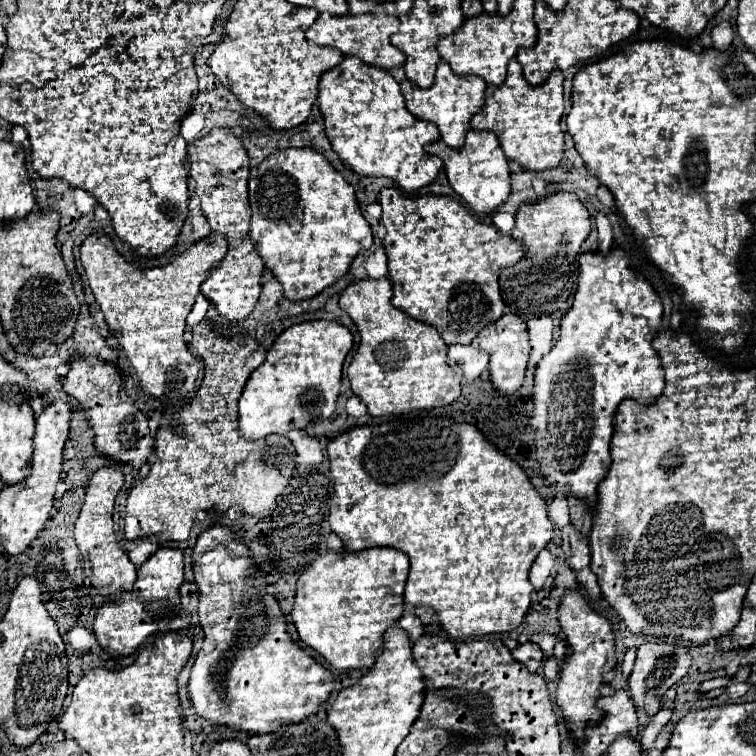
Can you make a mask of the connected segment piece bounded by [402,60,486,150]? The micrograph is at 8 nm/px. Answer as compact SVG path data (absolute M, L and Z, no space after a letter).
M440 60L436 70L436 82L428 90L422 90L408 80L402 82L402 94L406 98L408 112L424 122L436 124L442 140L454 150L460 150L464 146L466 134L470 130L470 116L474 116L474 112L480 112L484 108L484 90L486 90L484 80L480 80L478 76L466 76L466 78L456 76L444 60Z

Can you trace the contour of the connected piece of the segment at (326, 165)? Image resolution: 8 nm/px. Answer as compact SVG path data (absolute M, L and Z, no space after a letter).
M286 148L270 154L248 180L250 200L250 238L262 256L266 270L284 286L290 302L302 302L338 282L352 266L352 260L372 246L372 228L364 220L354 188L330 166L330 162L312 148Z

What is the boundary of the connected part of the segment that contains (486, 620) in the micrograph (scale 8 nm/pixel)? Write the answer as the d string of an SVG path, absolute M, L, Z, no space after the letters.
M426 412L420 414L404 414L396 416L388 422L382 422L378 426L360 426L350 432L340 434L328 444L328 456L330 456L330 474L334 482L334 496L330 504L330 530L340 536L344 550L350 552L360 552L376 546L386 546L386 548L396 548L404 552L410 558L410 574L406 580L406 592L404 592L404 602L408 606L430 606L436 610L436 618L440 628L448 634L448 638L474 638L474 636L484 636L484 634L498 634L498 632L508 632L514 630L526 610L530 608L532 602L532 592L534 586L528 580L528 572L540 550L546 548L550 542L554 530L552 522L546 516L546 504L544 498L532 488L528 476L524 470L512 462L506 454L502 456L500 450L496 450L492 444L484 442L484 436L466 422L454 422L446 416L430 416Z

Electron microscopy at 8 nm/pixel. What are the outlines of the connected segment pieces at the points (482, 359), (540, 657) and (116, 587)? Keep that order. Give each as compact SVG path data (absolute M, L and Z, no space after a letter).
M450 346L448 354L456 360L456 364L462 368L466 380L476 380L480 374L488 368L488 354L474 348L474 346Z
M526 642L526 644L518 646L516 650L512 650L512 656L514 656L518 662L526 664L526 668L528 668L530 672L536 672L536 670L542 668L542 664L544 664L544 652L542 652L540 646L534 644L534 642Z
M100 468L90 478L86 488L86 498L82 504L82 512L74 526L76 546L84 558L84 572L90 578L90 584L102 594L120 594L132 590L136 582L136 566L128 560L126 552L120 548L124 539L124 519L126 502L117 502L116 494L124 484L124 474L114 468Z

